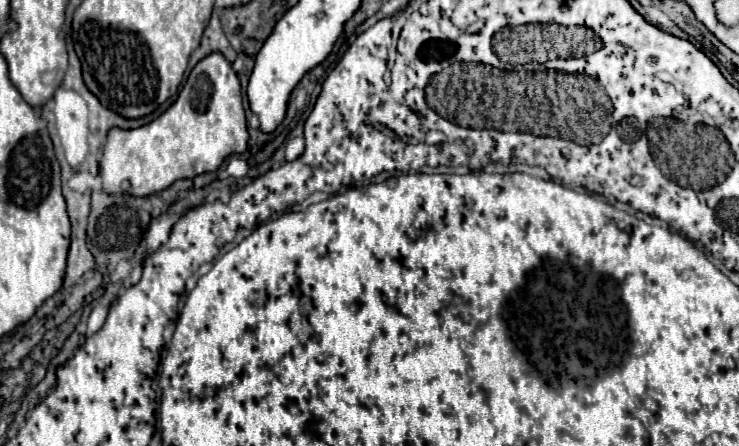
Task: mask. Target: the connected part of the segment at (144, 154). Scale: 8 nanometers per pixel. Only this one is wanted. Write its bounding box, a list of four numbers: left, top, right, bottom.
[100,52,248,196]

